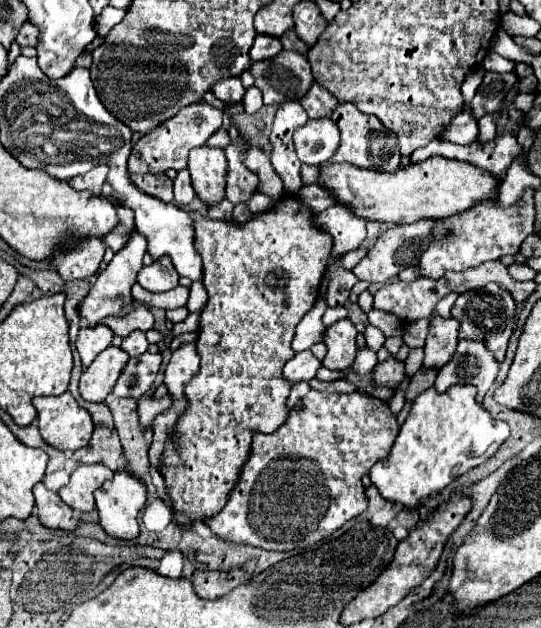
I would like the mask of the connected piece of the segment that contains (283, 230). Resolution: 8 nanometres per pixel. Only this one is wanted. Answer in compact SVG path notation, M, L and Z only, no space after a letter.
M285 193L273 209L269 209L267 213L261 215L253 215L245 225L235 225L233 221L213 221L209 217L201 217L199 213L191 213L191 219L195 221L195 247L199 251L199 255L203 257L203 285L209 293L209 301L201 311L201 325L199 325L199 337L197 337L197 353L201 357L201 369L199 373L185 385L185 399L187 399L187 407L181 413L181 419L177 419L177 423L173 425L173 431L169 433L169 443L167 449L163 451L163 459L161 459L161 475L165 479L165 491L171 499L173 505L173 513L175 513L175 523L181 529L189 529L195 521L207 521L211 519L211 515L217 515L217 511L223 509L223 505L229 499L231 489L235 487L235 481L241 475L241 467L245 465L245 459L249 459L249 445L253 439L253 433L273 433L277 427L281 427L281 423L285 423L285 419L289 417L289 407L287 407L287 399L289 399L289 391L291 391L291 383L287 383L283 379L283 365L295 355L295 351L291 349L291 341L295 335L295 327L297 323L305 317L305 313L315 305L317 297L319 297L319 285L321 285L321 277L327 269L327 259L331 253L331 237L323 231L319 231L313 225L313 213L311 209L297 197L291 193Z

